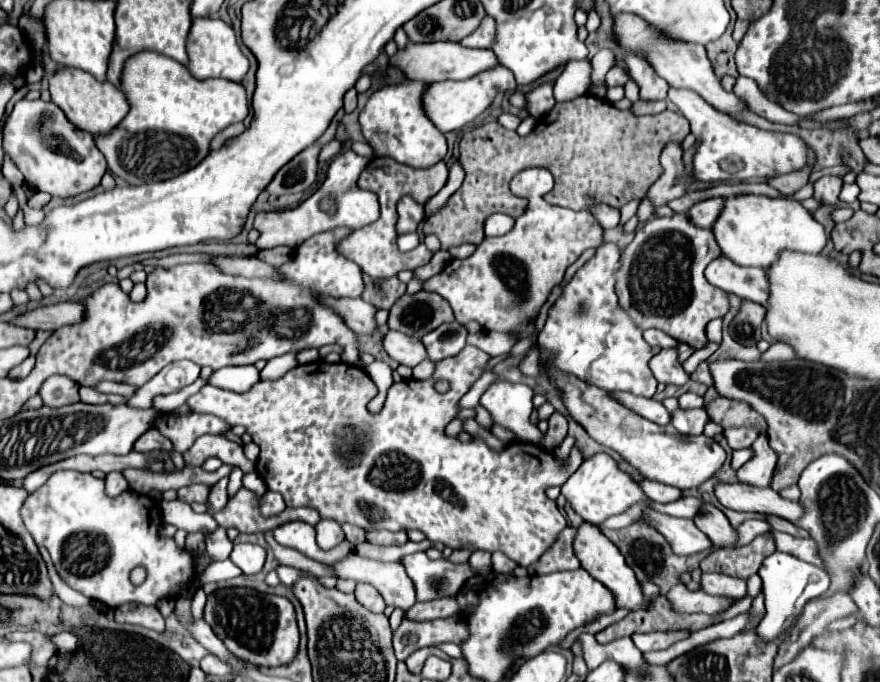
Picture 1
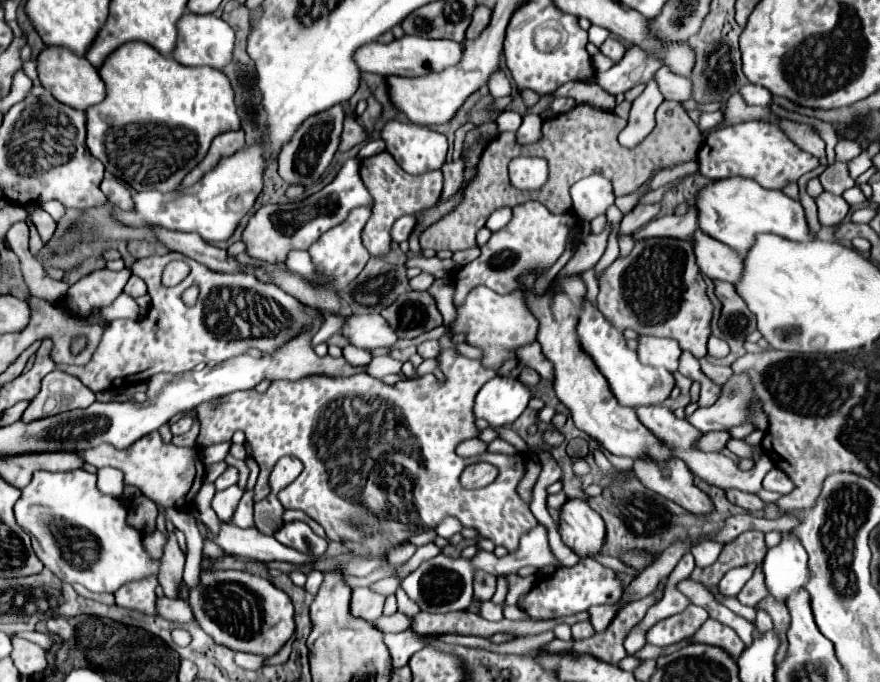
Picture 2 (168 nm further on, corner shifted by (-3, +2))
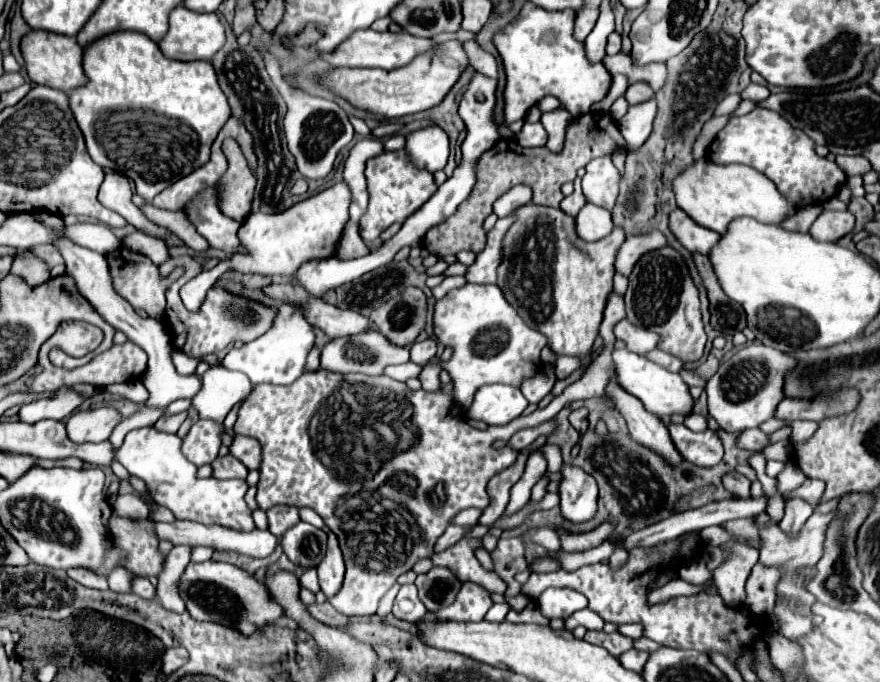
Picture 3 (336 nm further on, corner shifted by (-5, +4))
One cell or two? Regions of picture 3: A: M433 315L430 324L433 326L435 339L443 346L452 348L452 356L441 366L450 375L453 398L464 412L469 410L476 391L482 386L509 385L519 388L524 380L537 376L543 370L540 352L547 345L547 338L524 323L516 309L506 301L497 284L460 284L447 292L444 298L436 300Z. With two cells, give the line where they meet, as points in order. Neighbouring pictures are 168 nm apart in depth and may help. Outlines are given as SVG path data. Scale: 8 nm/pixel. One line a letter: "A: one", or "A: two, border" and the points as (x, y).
A: one

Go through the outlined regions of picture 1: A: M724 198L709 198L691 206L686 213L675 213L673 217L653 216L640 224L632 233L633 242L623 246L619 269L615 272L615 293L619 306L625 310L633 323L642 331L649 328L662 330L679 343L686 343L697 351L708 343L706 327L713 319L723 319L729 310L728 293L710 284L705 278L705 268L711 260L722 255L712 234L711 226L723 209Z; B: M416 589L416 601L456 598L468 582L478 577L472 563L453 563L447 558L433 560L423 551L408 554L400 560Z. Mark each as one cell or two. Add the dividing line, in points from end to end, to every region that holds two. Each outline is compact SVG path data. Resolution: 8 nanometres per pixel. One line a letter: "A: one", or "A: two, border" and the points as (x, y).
A: two, border (686, 213), (685, 215), (695, 226), (710, 229)
B: one

